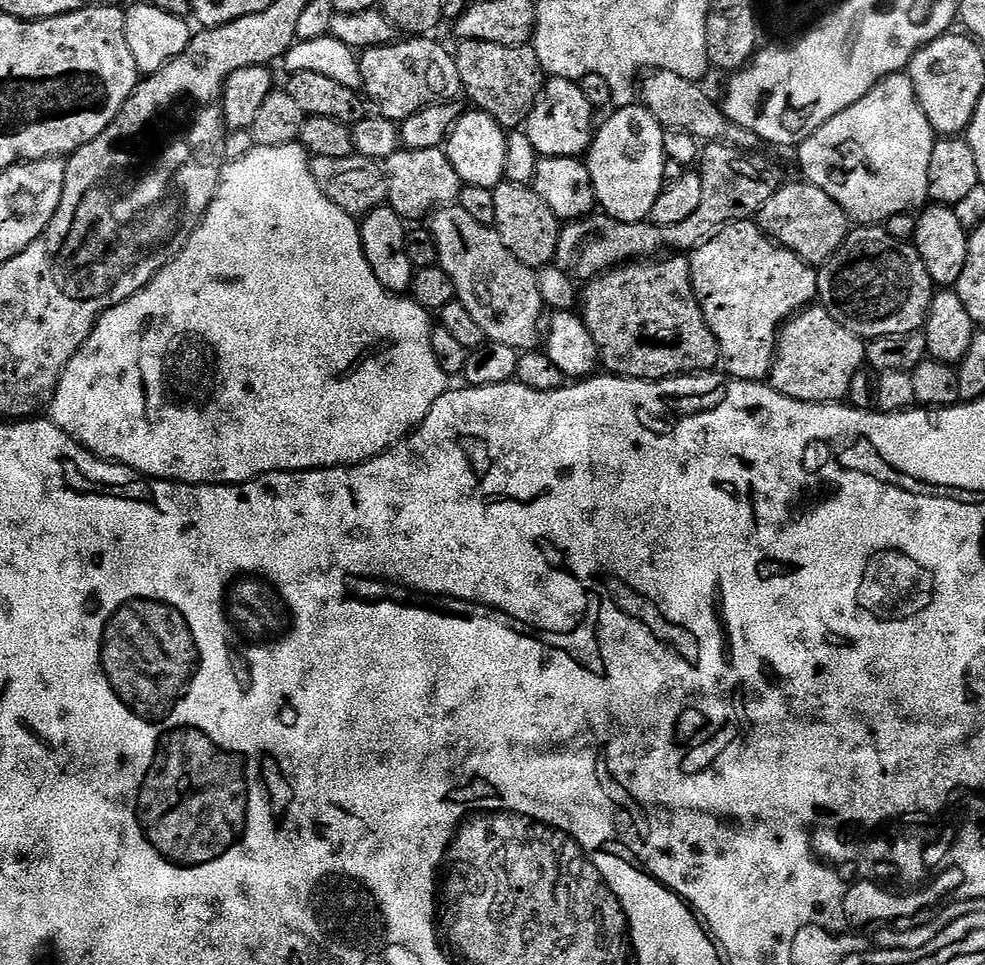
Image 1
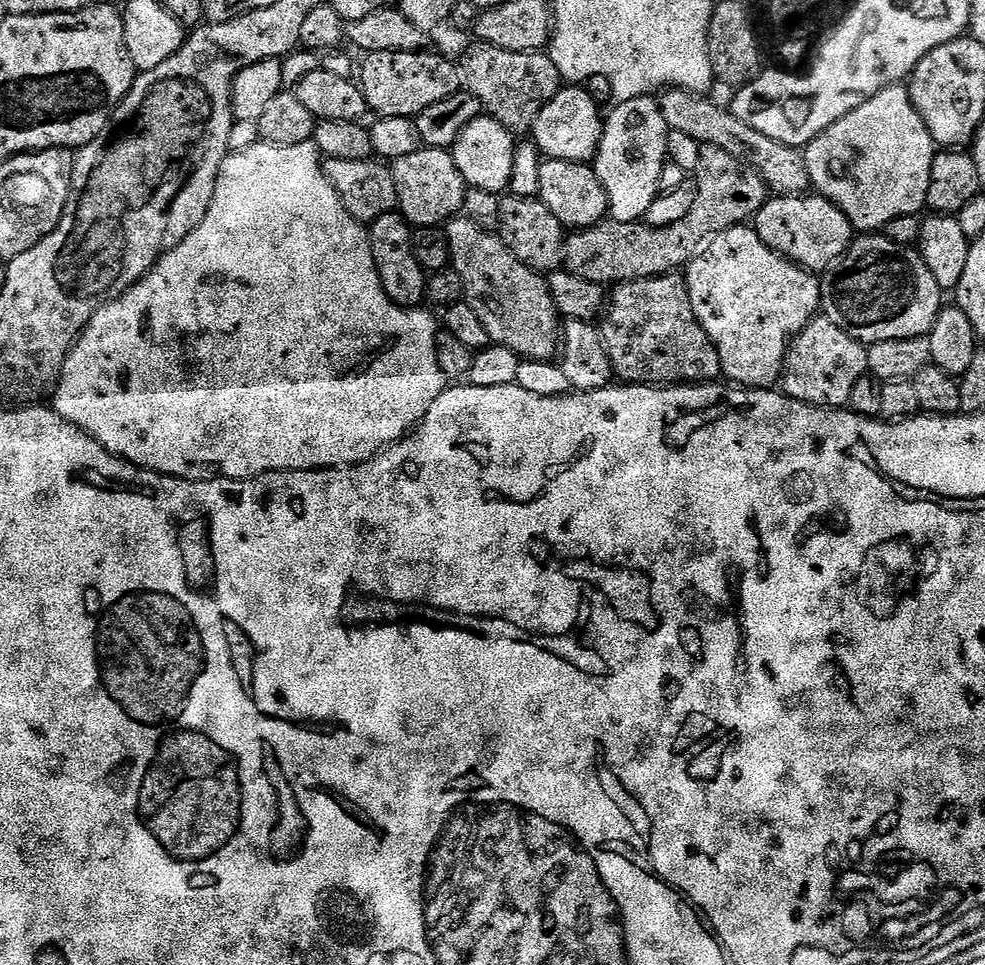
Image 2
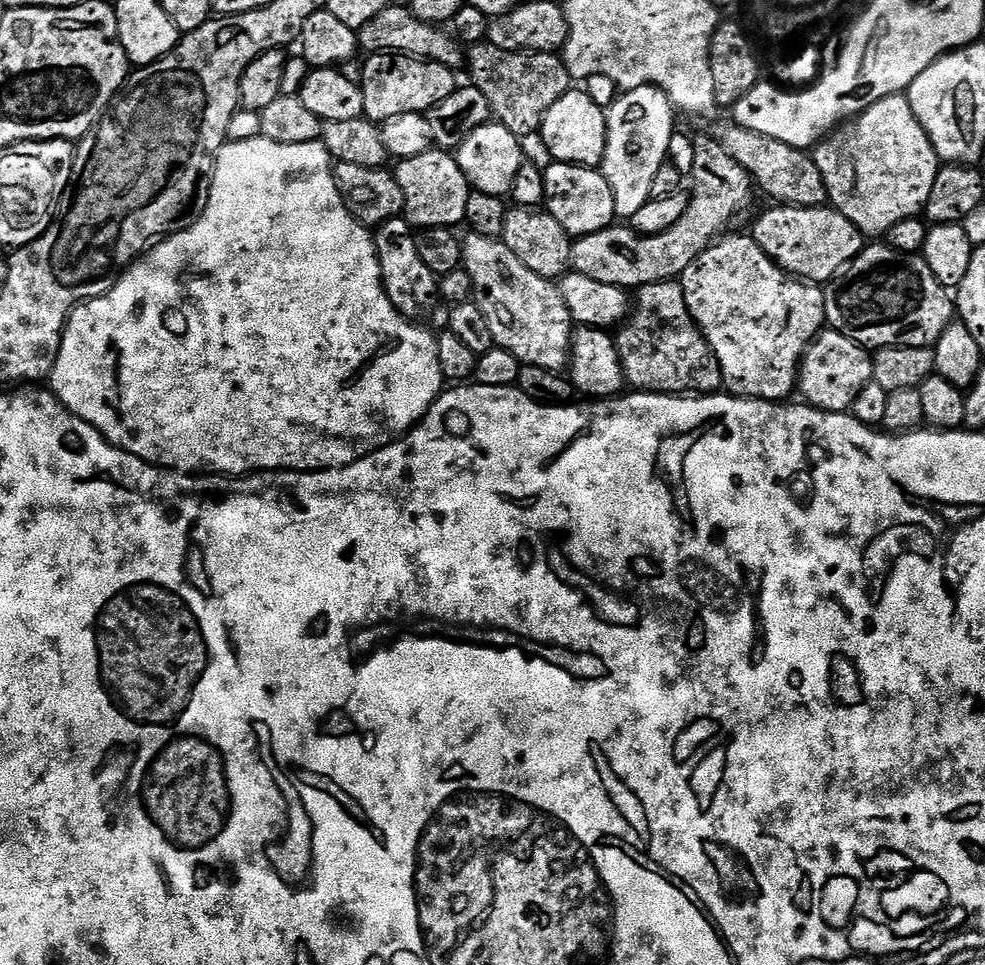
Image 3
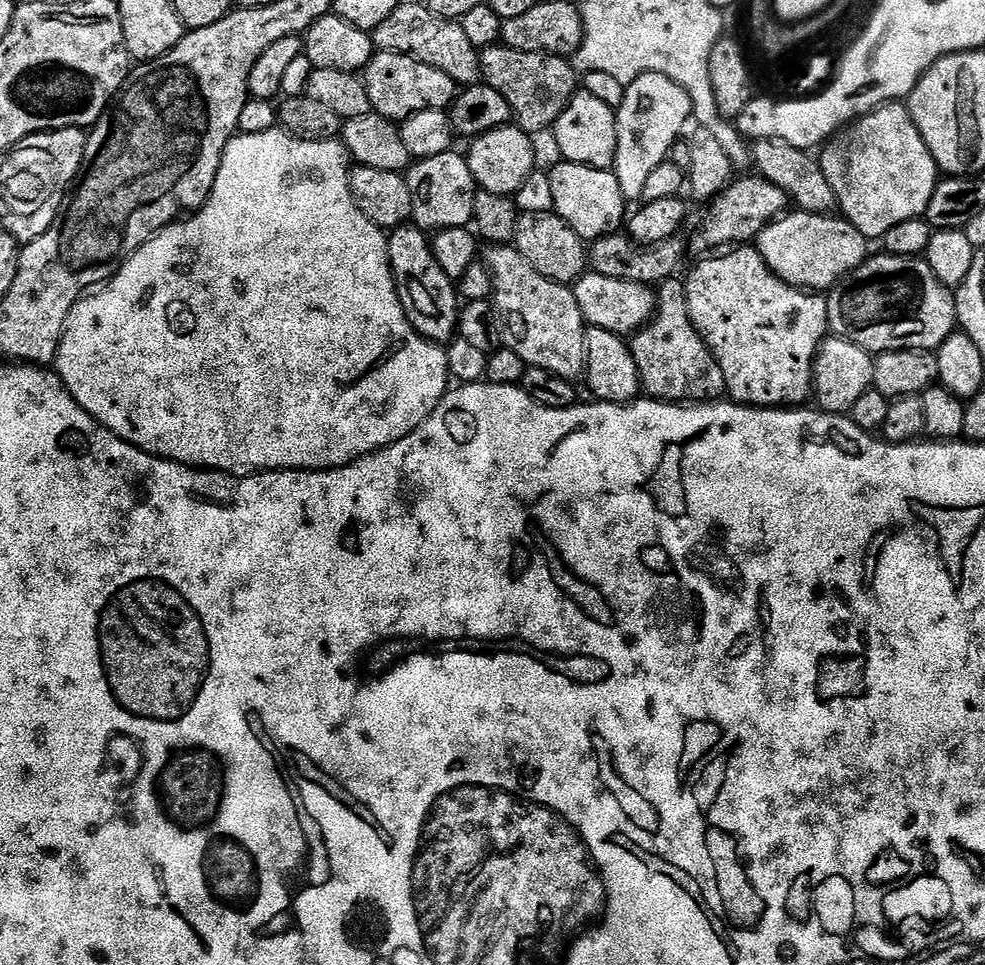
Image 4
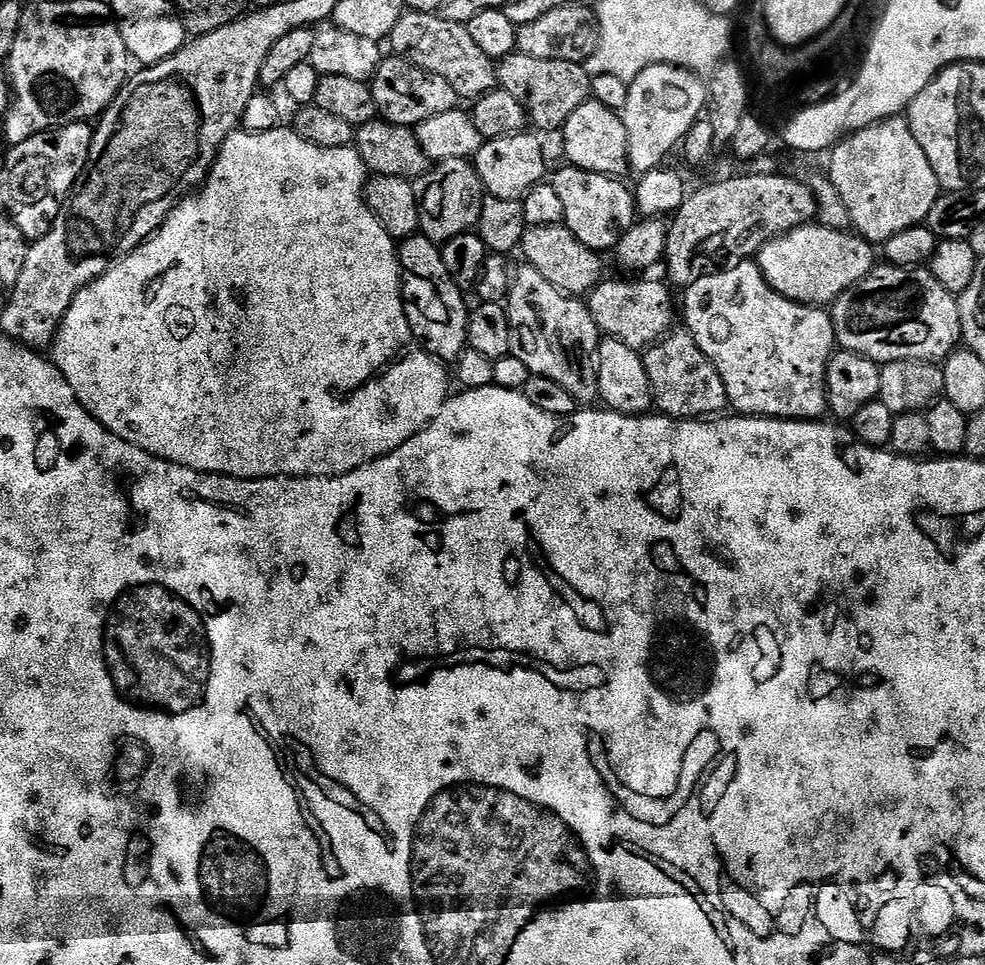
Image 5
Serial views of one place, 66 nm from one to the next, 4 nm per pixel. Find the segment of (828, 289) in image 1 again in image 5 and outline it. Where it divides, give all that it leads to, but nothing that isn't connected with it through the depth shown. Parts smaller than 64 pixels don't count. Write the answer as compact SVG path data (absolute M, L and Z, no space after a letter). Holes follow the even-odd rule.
M876 266L872 271L853 286L847 288L830 306L830 315L837 345L843 351L865 356L873 363L881 366L902 362L903 360L918 360L929 366L943 362L957 351L961 343L960 335L960 305L957 297L951 296L931 274L923 267L893 268L891 266Z

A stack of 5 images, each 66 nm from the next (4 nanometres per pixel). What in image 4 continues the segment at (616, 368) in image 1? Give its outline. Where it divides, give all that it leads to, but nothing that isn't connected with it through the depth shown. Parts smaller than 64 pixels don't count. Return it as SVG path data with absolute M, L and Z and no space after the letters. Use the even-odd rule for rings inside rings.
M680 278L665 280L659 285L656 315L630 340L634 366L638 366L641 389L653 400L716 402L725 395L726 378L708 344L692 325L684 285L685 281Z

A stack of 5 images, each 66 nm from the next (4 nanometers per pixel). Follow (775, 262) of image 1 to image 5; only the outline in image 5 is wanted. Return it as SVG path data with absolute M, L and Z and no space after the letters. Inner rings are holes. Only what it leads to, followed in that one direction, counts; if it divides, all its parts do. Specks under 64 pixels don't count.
M752 260L714 272L699 276L693 284L687 285L682 316L688 319L686 327L702 354L706 354L714 370L718 370L728 395L728 408L742 416L819 421L823 417L820 415L828 412L828 395L824 389L826 370L838 348L831 315L823 307L796 304L773 294L759 264Z

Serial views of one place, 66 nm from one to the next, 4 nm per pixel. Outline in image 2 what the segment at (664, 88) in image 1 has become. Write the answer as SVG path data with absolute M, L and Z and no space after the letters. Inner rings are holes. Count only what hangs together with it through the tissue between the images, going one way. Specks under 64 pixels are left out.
M669 88L659 93L660 113L672 132L686 134L686 138L694 138L700 146L718 146L718 150L726 150L726 154L748 165L764 180L769 193L778 196L799 196L809 191L811 180L801 149L791 148L774 138L766 138L762 130L746 126L746 122L742 122L742 118L734 115L725 105L723 108L720 104L711 104L708 98L704 94L687 92L684 88Z

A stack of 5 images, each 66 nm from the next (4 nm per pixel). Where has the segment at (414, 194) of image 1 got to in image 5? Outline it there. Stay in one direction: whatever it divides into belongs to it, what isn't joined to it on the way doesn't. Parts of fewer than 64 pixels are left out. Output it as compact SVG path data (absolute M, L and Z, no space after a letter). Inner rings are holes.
M450 158L433 163L423 176L415 177L412 189L418 206L419 235L433 244L442 246L450 238L475 229L486 193L471 159Z

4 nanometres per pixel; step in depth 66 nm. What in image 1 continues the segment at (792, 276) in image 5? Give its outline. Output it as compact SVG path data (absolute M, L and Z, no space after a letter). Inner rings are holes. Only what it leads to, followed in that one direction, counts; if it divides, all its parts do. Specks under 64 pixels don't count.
M807 182L799 183L781 183L780 189L770 194L770 202L762 206L758 223L775 244L781 244L786 250L798 254L798 258L808 264L819 266L844 245L850 231L850 221L842 206L838 206L838 202L834 202L826 190Z

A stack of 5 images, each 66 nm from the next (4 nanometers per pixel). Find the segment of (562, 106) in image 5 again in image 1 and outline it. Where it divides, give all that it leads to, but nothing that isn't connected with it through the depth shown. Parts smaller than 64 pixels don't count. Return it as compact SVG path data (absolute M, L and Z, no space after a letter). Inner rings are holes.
M462 40L455 45L454 55L458 66L458 78L463 95L473 100L479 111L490 114L506 130L516 130L527 121L530 110L536 105L540 91L546 83L544 67L538 62L538 54L531 48L525 46L515 48L514 46L498 46L494 42L478 42L477 40Z

